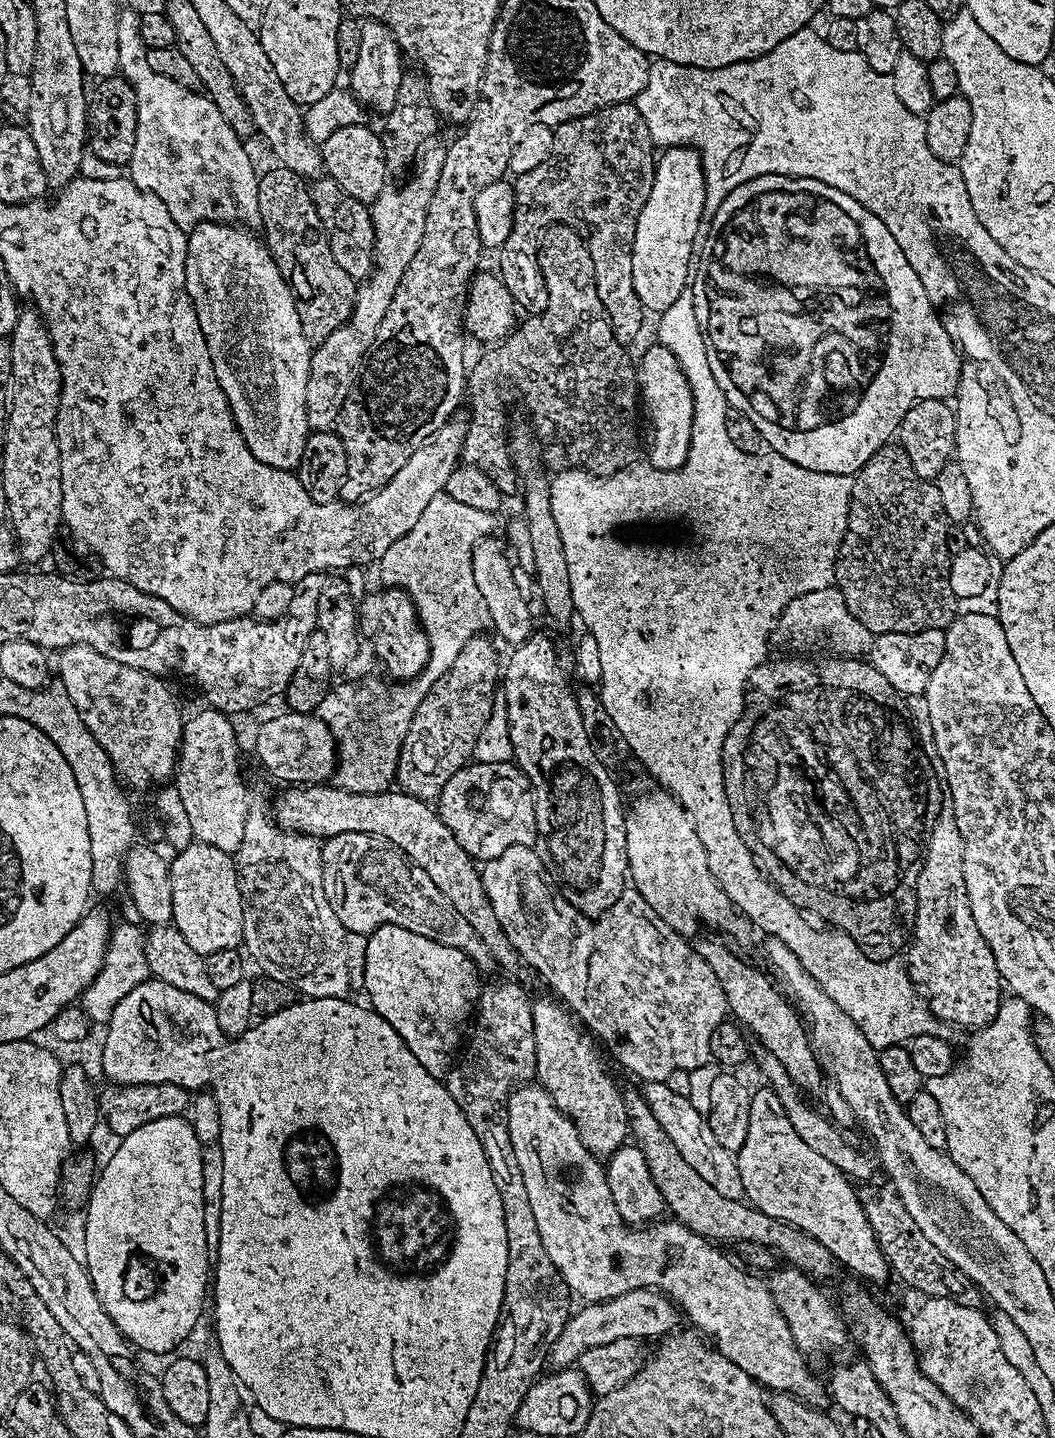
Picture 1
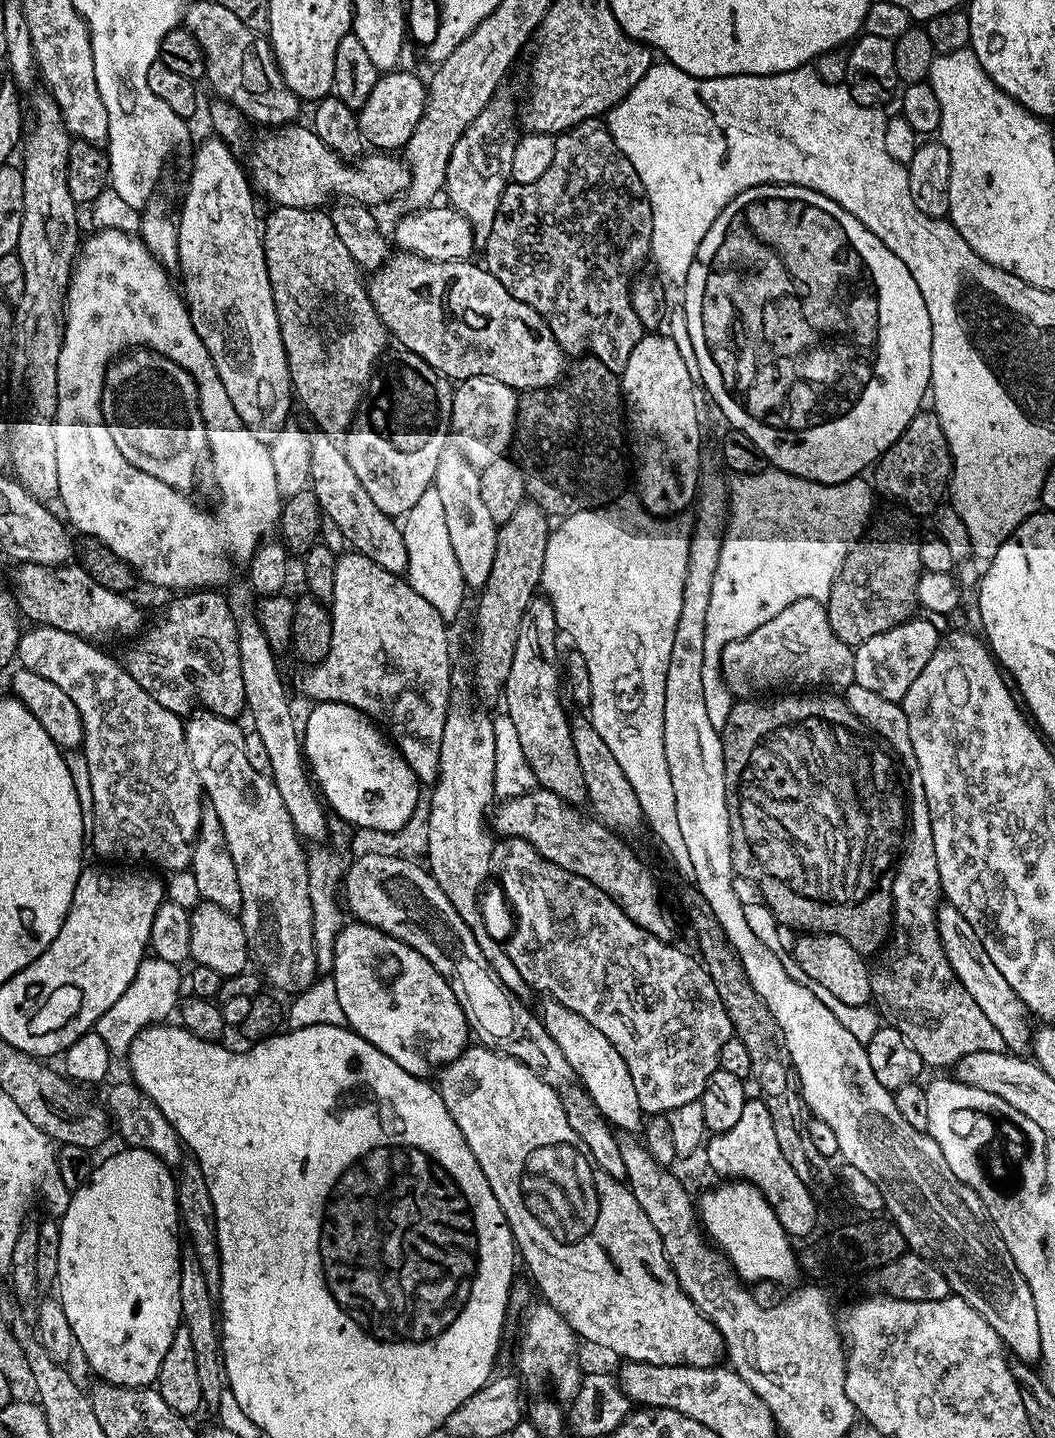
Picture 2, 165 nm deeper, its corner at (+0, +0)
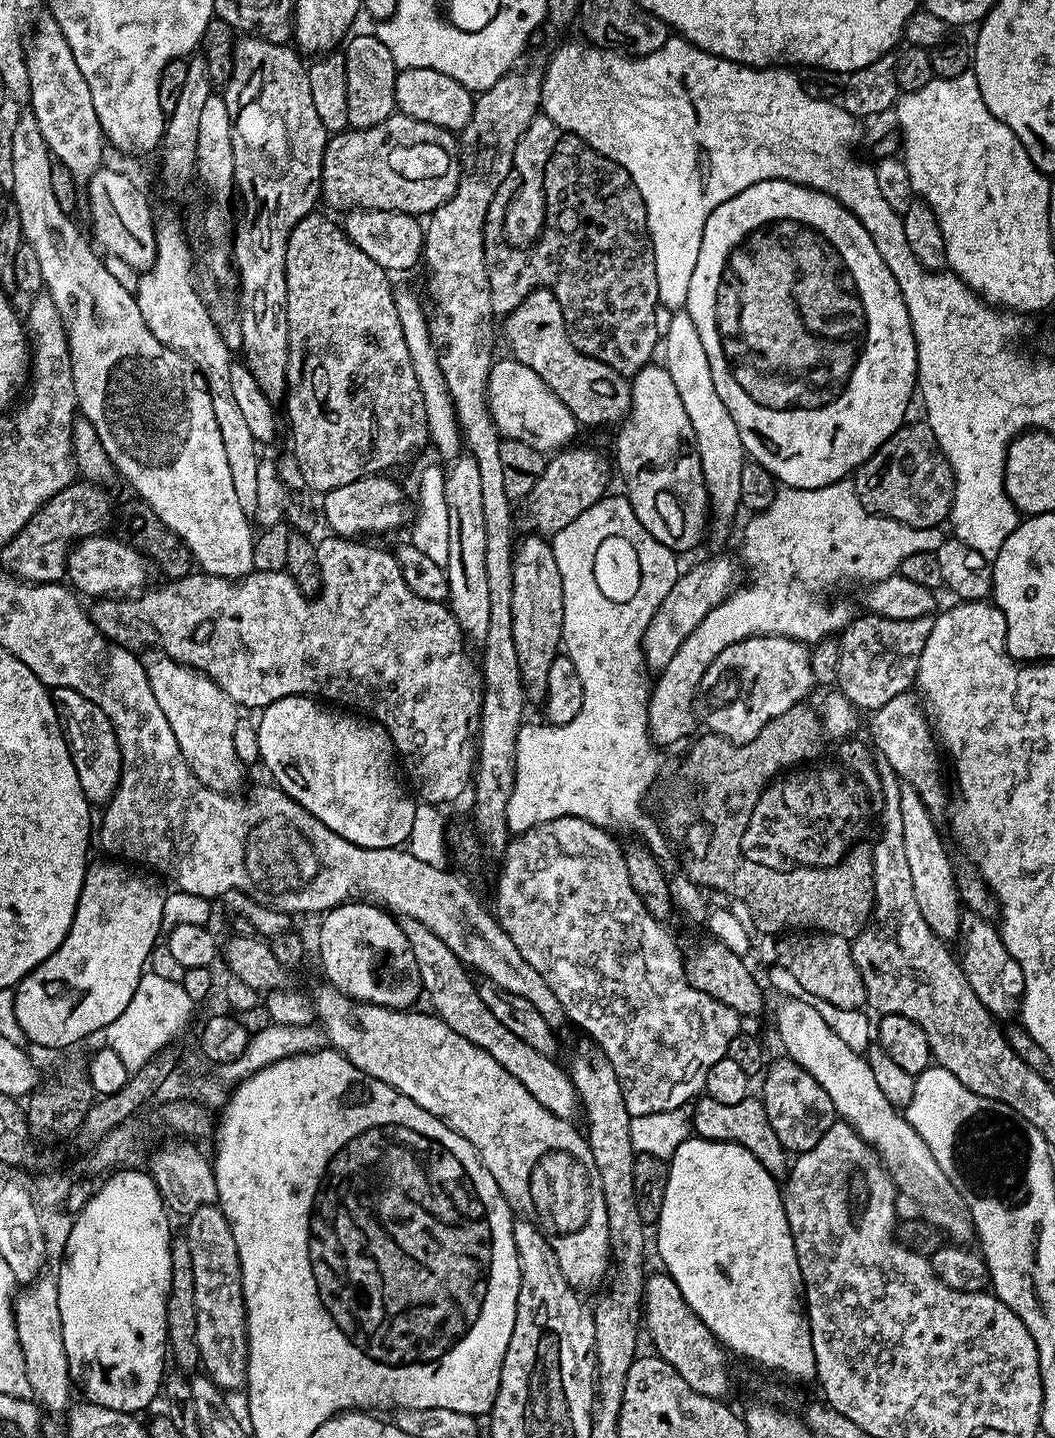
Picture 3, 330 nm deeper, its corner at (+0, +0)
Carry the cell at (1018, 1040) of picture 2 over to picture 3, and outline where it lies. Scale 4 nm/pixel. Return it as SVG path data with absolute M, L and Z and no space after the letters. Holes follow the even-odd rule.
M901 783L900 805L902 806L902 846L906 863L910 866L910 882L914 882L914 902L926 918L926 926L941 941L955 941L960 935L962 923L961 901L958 899L958 876L952 873L952 860L944 849L944 842L932 821L930 810L925 807L920 795L910 784Z

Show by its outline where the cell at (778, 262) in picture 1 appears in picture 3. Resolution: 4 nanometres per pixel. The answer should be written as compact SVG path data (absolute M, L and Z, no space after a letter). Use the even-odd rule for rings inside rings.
M767 180L766 182L758 182L754 186L742 190L742 194L722 202L722 206L718 206L714 210L714 214L710 214L710 218L706 218L706 226L698 250L698 263L694 265L694 274L690 274L690 290L688 291L686 311L690 314L690 318L694 318L694 326L698 326L698 338L702 338L702 350L706 350L706 362L710 362L714 390L718 390L718 398L722 398L722 406L726 406L726 410L730 410L730 418L734 418L734 426L738 426L738 434L742 438L745 453L751 459L757 460L762 466L766 466L766 470L770 470L770 474L776 477L783 487L821 488L851 477L861 464L866 463L880 449L882 442L889 440L899 428L904 427L906 423L904 415L908 412L908 403L914 400L914 393L917 391L918 350L916 349L910 314L906 310L906 302L898 290L898 282L894 282L894 274L890 274L890 266L886 266L882 254L878 254L878 246L874 246L874 238L870 238L870 234L866 234L866 226L862 226L859 218L849 208L843 208L833 196L827 196L824 192L817 192L815 188L806 188L802 184L791 184L789 180Z

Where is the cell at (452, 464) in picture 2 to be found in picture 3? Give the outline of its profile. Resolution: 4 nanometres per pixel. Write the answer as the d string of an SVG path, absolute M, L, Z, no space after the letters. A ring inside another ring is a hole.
M397 291L394 306L398 310L398 322L402 322L402 338L406 338L406 350L410 350L410 362L414 362L414 374L422 390L431 447L436 447L447 458L455 458L462 452L462 431L456 420L456 408L452 404L446 378L442 378L442 370L438 366L432 336L428 332L429 317L425 309L424 312L420 309L419 300L410 292Z

